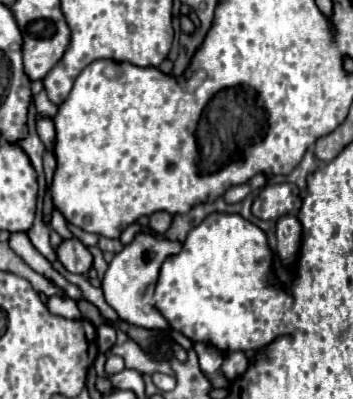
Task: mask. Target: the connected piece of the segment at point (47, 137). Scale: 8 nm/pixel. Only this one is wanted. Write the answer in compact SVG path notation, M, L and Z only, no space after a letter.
M37 114L37 120L35 122L37 122L37 134L39 134L41 142L45 144L47 150L53 153L55 147L54 121L51 118L47 118L47 116L39 116Z

